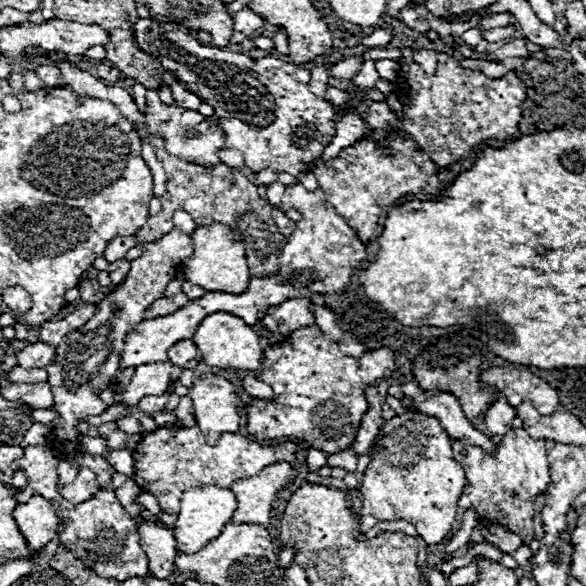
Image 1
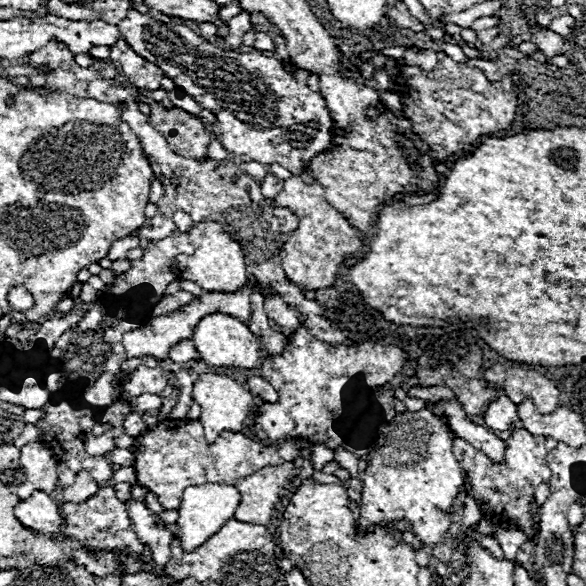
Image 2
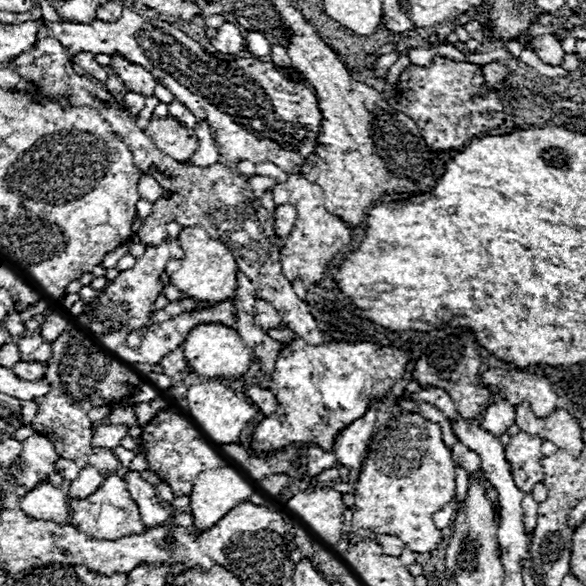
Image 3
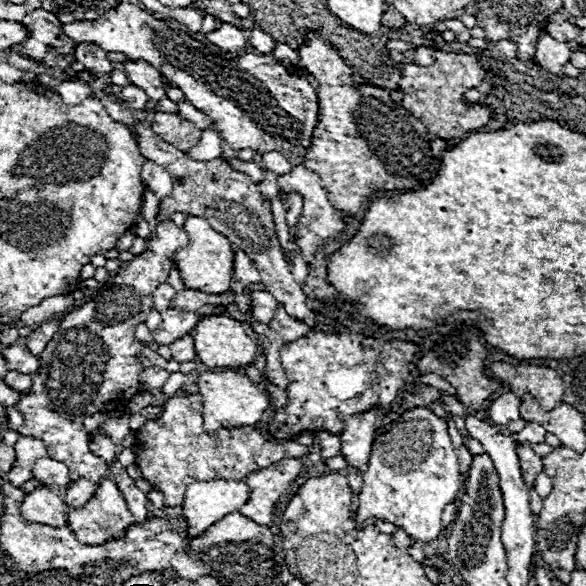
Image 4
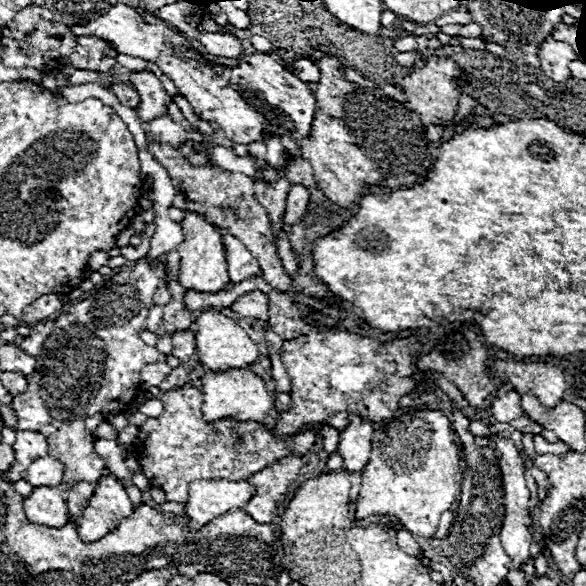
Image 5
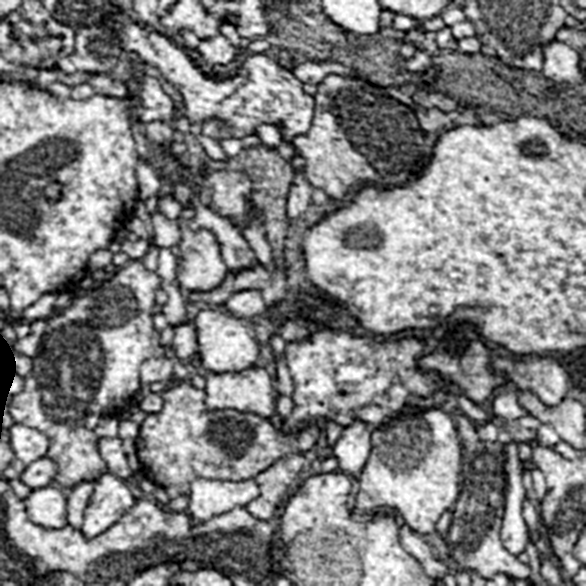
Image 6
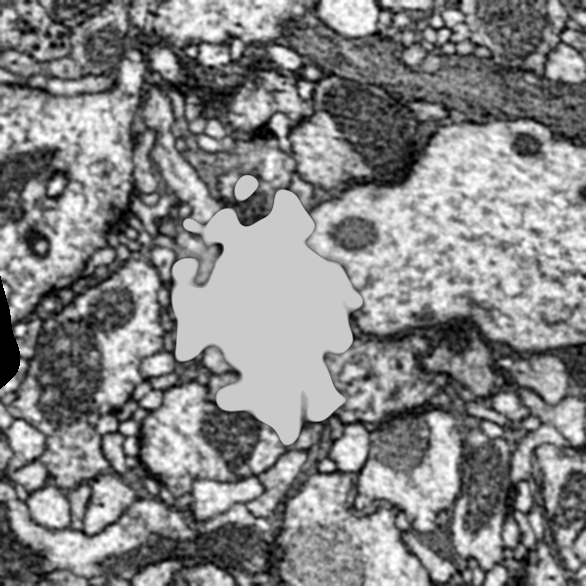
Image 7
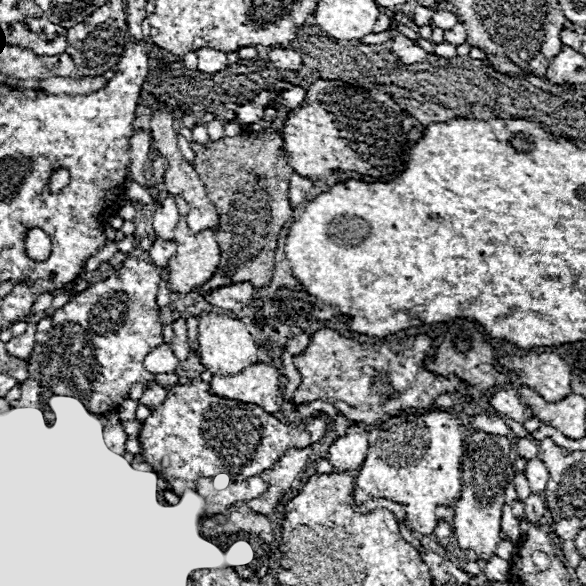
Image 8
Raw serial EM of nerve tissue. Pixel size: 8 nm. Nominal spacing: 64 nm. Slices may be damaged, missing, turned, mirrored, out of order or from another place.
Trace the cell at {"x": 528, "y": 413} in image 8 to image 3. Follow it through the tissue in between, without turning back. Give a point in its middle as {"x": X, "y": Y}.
{"x": 497, "y": 419}

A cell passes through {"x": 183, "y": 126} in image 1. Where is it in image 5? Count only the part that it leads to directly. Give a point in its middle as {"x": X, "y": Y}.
{"x": 163, "y": 130}

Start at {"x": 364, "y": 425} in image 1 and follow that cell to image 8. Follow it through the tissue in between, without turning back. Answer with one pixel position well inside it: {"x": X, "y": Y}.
{"x": 349, "y": 453}

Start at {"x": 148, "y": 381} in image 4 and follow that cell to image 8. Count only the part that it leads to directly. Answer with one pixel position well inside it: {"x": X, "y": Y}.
{"x": 160, "y": 361}

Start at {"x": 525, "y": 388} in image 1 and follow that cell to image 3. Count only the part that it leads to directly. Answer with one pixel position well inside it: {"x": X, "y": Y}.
{"x": 536, "y": 390}

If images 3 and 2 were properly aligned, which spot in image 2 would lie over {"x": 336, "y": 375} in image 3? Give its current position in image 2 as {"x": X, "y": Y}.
{"x": 340, "y": 370}

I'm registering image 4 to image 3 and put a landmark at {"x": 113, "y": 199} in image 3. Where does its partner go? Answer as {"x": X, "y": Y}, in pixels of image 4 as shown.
{"x": 122, "y": 188}

